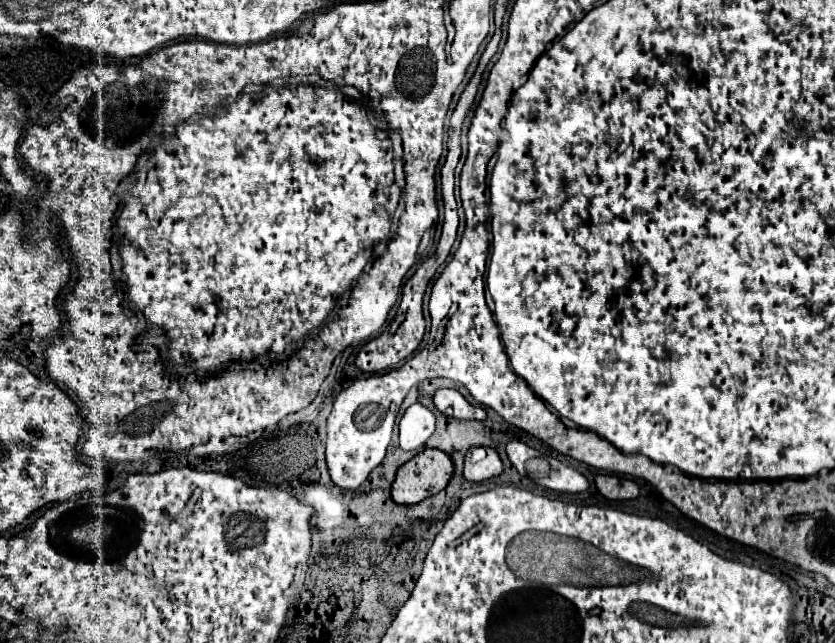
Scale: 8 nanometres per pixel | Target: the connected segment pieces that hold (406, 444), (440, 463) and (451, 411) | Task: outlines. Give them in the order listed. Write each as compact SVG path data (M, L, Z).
M414 403L406 409L406 413L400 419L400 449L414 451L420 449L426 439L434 433L436 417L430 409L426 409L422 403Z
M424 449L398 469L392 483L392 501L398 505L416 505L440 493L448 485L452 473L452 459L444 451Z
M438 389L432 397L434 407L452 419L486 419L486 411L478 405L470 405L456 389Z

